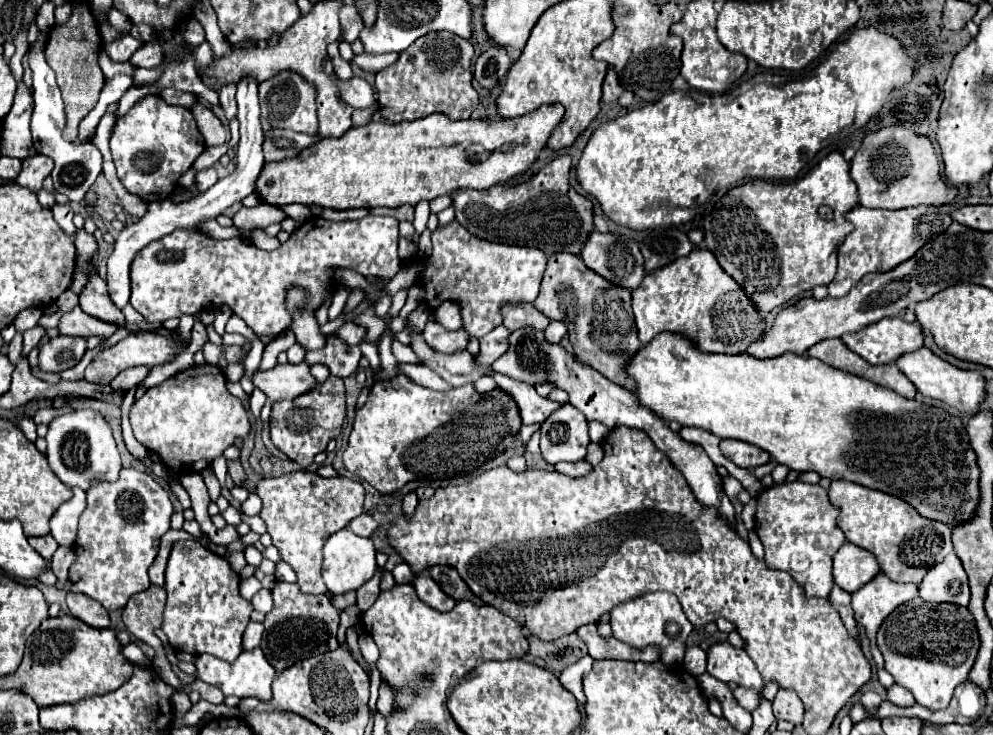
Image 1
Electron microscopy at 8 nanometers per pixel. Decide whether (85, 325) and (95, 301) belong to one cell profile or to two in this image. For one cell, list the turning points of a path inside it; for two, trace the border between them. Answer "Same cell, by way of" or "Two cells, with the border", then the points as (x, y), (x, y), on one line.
Two cells, with the border (79, 305), (86, 314), (94, 316), (98, 320), (118, 325), (119, 329)

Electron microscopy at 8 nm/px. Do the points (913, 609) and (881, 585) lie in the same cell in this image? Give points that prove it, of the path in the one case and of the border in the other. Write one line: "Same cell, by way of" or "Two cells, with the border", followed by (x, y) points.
Two cells, with the border (885, 668), (884, 655), (880, 652), (877, 645), (878, 630), (882, 622), (900, 604), (918, 595)

